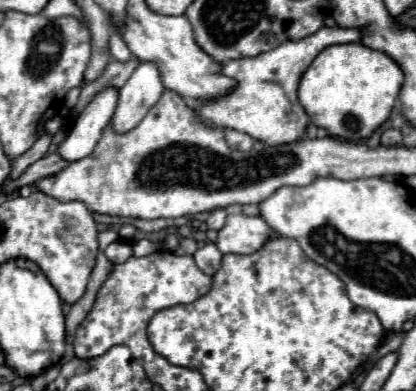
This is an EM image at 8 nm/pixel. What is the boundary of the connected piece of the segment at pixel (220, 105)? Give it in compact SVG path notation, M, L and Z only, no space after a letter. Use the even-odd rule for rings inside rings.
M322 27L318 33L302 39L302 41L286 41L268 53L260 53L258 57L228 61L222 65L222 75L232 77L236 87L228 91L228 97L212 97L198 101L194 113L198 121L212 129L236 129L240 133L248 133L252 139L262 141L268 147L288 145L302 141L302 135L308 127L308 115L298 103L298 83L304 71L310 67L314 57L336 43L352 43L360 39L358 29L342 29L342 27Z

